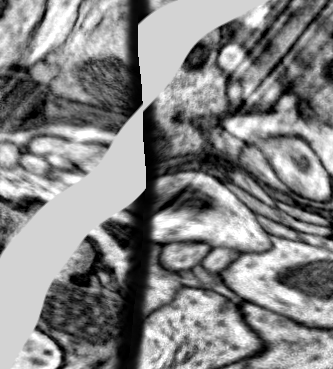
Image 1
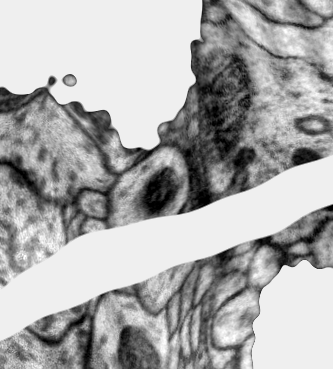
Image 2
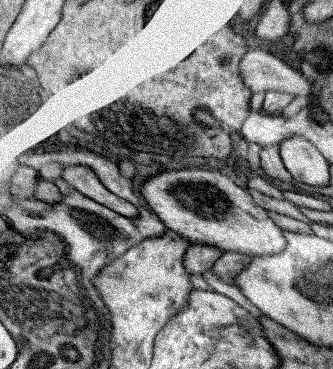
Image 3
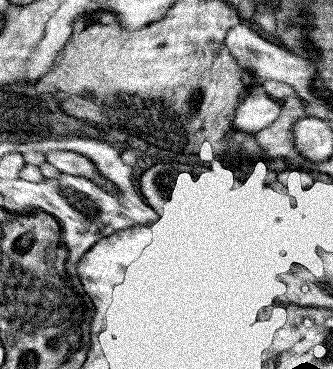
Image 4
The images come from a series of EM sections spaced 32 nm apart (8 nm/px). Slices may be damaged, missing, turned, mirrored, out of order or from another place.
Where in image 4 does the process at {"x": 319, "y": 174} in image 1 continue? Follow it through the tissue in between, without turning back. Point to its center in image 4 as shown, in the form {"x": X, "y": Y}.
{"x": 316, "y": 137}

